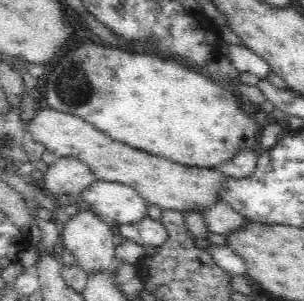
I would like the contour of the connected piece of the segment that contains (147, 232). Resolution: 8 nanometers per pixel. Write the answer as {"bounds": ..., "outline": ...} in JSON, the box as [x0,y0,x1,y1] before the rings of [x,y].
{"bounds":[114,215,167,247],"outline":[[[145,215],[139,222],[119,224],[114,229],[116,236],[132,240],[144,247],[160,247],[167,240],[167,229],[160,220],[153,220]]]}

